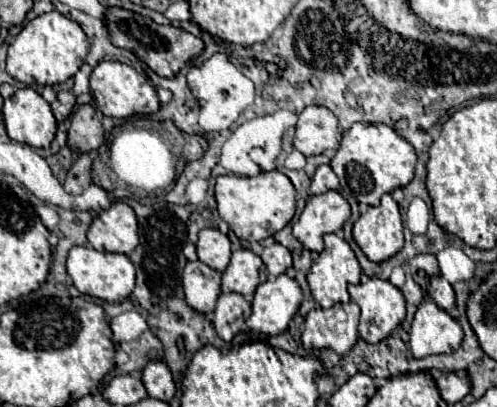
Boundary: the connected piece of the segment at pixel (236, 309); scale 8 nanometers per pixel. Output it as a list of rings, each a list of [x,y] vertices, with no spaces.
[[[221,293],[217,307],[213,311],[213,327],[217,335],[231,341],[235,333],[241,331],[245,319],[251,313],[251,303],[239,293]]]

